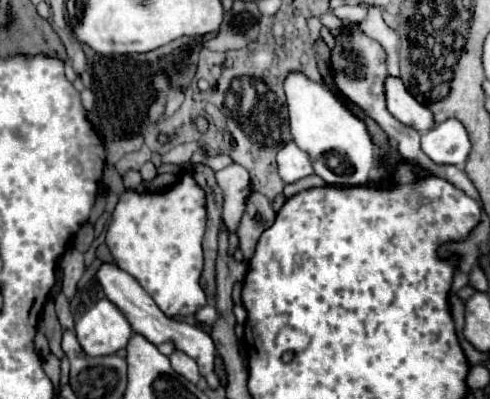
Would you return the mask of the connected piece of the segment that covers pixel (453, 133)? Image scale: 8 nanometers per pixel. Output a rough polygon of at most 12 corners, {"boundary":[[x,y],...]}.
{"boundary":[[448,119],[424,133],[420,147],[438,165],[462,167],[470,139]]}

